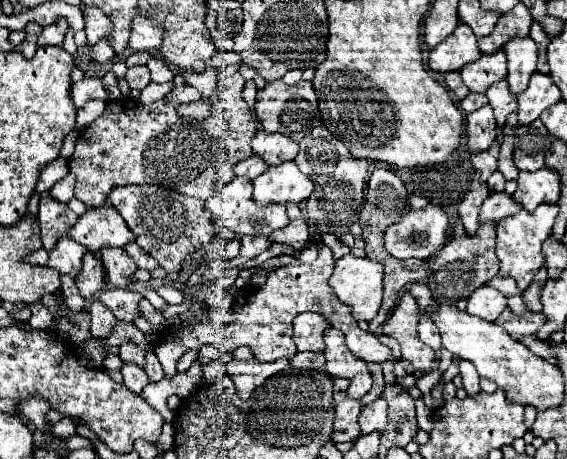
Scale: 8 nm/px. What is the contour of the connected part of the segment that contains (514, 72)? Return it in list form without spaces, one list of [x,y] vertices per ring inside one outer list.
[[[527,35],[527,37],[513,37],[503,45],[507,63],[509,63],[509,73],[507,81],[513,93],[521,93],[529,85],[529,77],[535,71],[537,65],[537,43]]]

